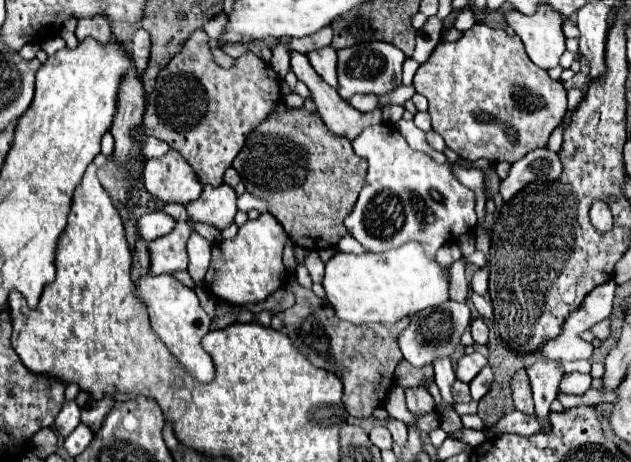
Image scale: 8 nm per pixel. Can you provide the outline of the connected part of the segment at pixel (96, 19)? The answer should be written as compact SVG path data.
M93 16L93 18L79 18L77 22L77 30L75 30L77 40L83 40L87 36L99 40L99 42L109 42L111 38L111 26L107 18L101 16Z

